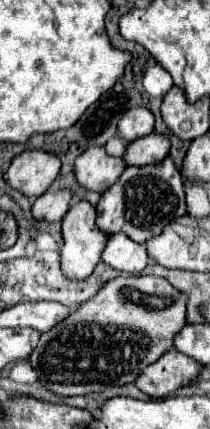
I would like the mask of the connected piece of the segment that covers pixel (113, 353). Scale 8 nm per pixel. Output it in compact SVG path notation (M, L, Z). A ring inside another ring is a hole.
M120 276L74 310L64 322L44 332L30 354L42 386L60 396L100 392L112 384L130 384L140 370L172 348L172 338L186 326L186 296L166 278Z

